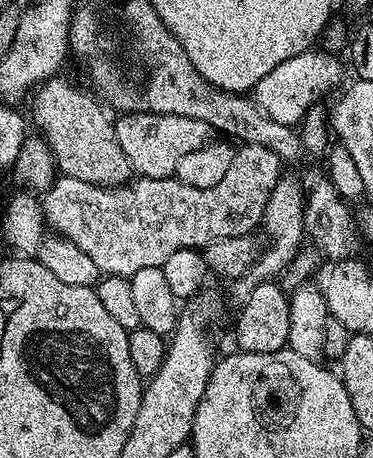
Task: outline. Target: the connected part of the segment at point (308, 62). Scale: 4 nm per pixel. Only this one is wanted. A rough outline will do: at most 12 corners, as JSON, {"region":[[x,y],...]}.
{"region":[[334,53],[283,60],[251,97],[296,127],[343,78]]}

